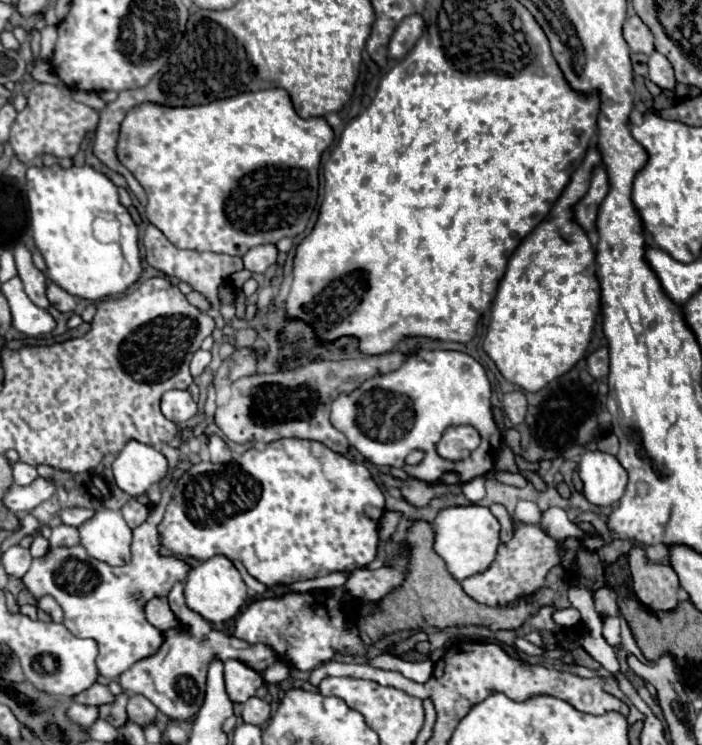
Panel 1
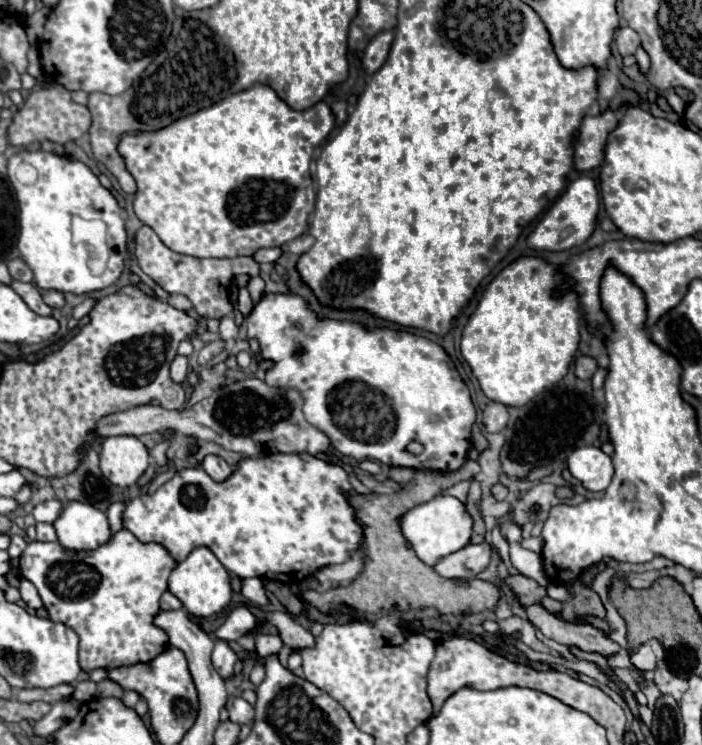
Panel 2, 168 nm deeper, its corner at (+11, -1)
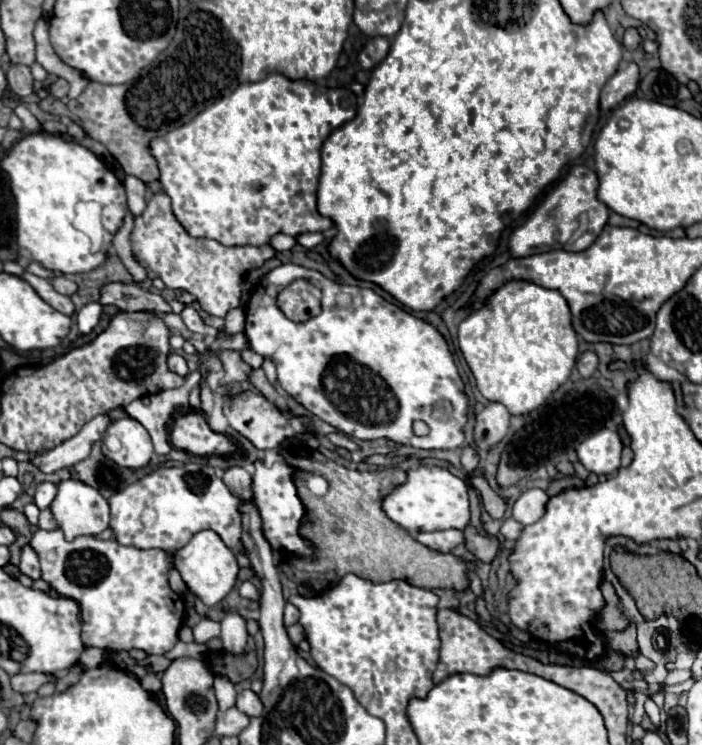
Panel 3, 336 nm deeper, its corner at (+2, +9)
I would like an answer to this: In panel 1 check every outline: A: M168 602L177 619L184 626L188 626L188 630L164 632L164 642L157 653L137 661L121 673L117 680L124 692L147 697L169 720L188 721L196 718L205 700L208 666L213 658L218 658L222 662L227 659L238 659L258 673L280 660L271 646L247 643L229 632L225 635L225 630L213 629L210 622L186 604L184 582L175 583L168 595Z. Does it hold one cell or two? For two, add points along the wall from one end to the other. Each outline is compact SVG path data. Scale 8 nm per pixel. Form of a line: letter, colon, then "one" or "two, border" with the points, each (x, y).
A: one

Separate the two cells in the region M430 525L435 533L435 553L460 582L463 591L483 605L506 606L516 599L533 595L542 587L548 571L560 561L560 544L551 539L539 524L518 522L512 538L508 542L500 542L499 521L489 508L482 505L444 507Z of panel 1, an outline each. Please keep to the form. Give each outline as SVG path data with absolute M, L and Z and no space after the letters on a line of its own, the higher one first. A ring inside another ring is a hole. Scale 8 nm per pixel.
M477 504L444 507L430 525L435 533L433 549L457 581L486 571L491 566L500 544L500 525L489 508Z
M518 522L512 538L508 542L500 542L491 566L486 571L462 579L460 585L478 603L491 607L506 606L538 591L547 578L548 571L559 563L560 552L560 544L551 539L539 524Z

